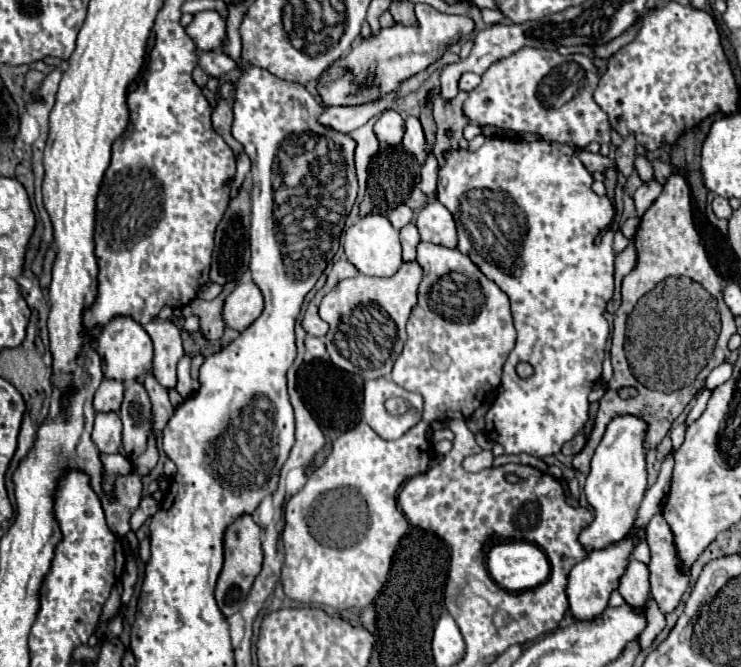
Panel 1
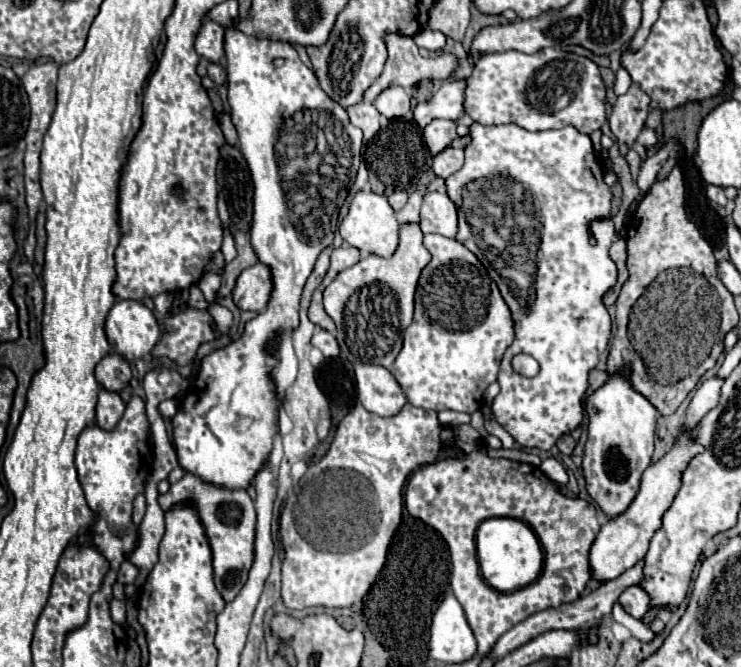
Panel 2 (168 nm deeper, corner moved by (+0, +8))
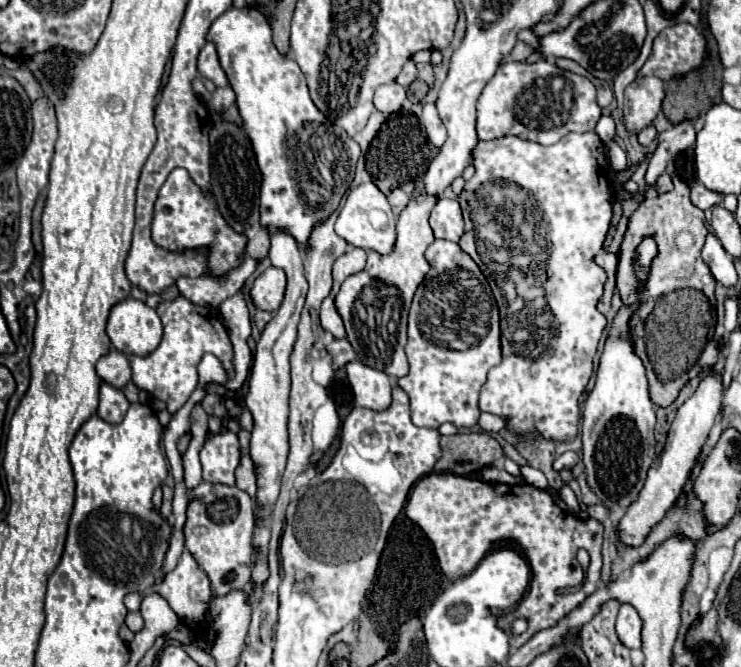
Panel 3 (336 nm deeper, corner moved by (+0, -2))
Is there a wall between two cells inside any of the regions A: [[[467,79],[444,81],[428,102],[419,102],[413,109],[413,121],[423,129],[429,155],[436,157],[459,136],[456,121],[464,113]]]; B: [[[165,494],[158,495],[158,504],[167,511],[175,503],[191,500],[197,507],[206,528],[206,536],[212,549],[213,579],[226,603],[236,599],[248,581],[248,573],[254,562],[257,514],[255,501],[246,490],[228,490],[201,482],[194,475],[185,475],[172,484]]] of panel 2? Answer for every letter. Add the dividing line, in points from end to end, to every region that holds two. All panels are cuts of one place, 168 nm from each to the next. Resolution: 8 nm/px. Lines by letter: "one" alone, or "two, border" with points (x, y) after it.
A: two, border (455, 121), (447, 118), (435, 118), (423, 129)
B: one

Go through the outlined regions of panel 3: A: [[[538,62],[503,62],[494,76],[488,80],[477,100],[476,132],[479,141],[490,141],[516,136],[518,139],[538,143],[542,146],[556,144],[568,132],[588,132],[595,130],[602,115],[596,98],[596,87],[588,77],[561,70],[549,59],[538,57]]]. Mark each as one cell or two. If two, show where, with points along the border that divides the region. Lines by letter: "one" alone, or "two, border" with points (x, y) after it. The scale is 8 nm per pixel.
A: one

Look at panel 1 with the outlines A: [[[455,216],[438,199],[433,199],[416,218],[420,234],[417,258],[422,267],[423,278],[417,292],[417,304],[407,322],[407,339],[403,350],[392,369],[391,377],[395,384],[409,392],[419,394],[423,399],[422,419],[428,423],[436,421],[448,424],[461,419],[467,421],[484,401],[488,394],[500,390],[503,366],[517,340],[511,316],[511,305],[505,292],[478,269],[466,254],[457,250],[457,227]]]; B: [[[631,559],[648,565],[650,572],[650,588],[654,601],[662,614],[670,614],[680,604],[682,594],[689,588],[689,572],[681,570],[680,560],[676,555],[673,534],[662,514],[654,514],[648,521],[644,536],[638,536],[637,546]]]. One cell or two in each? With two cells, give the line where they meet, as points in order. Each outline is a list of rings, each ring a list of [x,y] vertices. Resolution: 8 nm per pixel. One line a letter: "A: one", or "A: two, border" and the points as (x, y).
A: two, border (421, 241), (430, 241), (456, 249)
B: two, border (644, 535), (650, 552), (648, 565)

